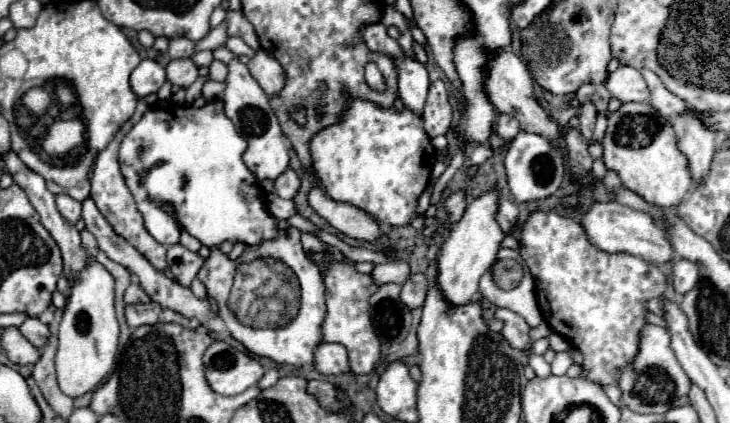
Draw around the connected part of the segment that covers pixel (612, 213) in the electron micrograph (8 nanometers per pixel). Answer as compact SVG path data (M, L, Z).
M594 202L590 208L586 208L580 216L580 226L584 228L588 242L604 252L628 252L632 256L640 256L650 264L666 264L674 258L672 244L668 242L664 234L664 224L656 222L654 218L648 218L648 214L638 210L628 210L626 206L620 206L618 202Z

